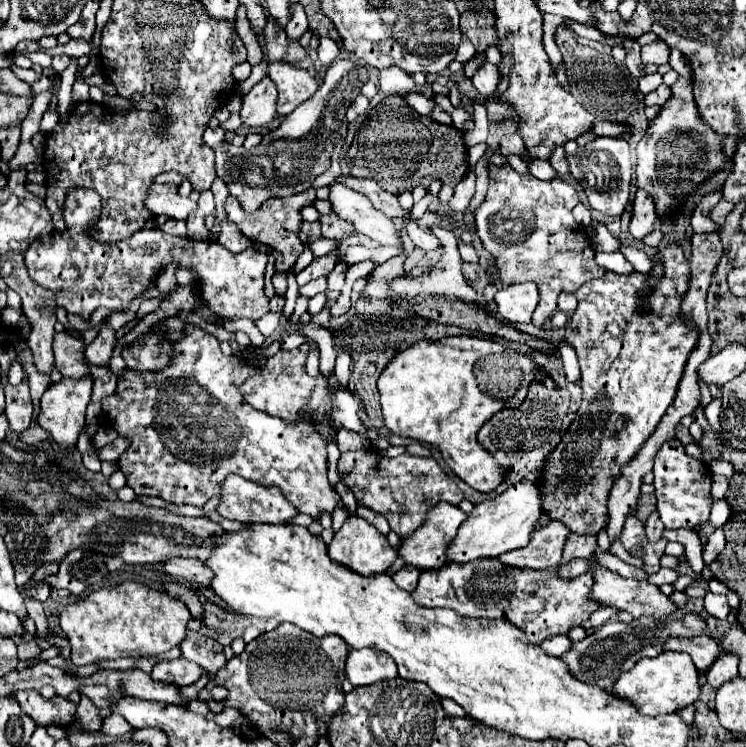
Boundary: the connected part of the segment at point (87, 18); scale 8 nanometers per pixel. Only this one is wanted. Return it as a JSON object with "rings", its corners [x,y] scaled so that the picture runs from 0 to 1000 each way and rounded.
{"rings":[[[122,1],[122,4],[117,4],[111,9],[109,25],[101,33],[95,33],[95,39],[90,39],[90,44],[92,44],[95,52],[114,52],[114,55],[119,55],[125,50],[130,12],[133,12],[133,4],[127,4],[127,1]]]}

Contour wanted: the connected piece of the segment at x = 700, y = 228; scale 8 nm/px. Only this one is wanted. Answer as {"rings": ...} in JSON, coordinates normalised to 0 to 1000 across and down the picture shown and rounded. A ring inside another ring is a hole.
{"rings":[[[966,250],[950,256],[948,261],[942,261],[942,266],[932,274],[929,280],[929,288],[926,288],[926,301],[932,307],[932,312],[953,312],[953,309],[961,309],[964,304],[953,296],[950,285],[953,280],[966,269]]]}

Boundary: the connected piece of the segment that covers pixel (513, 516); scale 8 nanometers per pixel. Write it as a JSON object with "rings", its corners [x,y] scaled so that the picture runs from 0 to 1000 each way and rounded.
{"rings":[[[717,644],[685,649],[672,663],[655,665],[637,676],[637,681],[615,705],[610,724],[605,724],[605,730],[599,732],[599,751],[626,754],[650,746],[666,746],[688,735],[698,735],[709,727],[714,700],[723,695],[725,695],[725,681],[723,681],[723,657],[717,655]]]}

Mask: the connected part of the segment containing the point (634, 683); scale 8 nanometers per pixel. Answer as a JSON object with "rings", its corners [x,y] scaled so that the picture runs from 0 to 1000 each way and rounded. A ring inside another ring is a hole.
{"rings":[[[886,874],[875,882],[862,882],[851,888],[851,893],[835,901],[827,914],[822,917],[822,928],[846,938],[862,957],[894,957],[905,954],[937,936],[940,917],[937,917],[937,898],[932,896],[926,880],[918,874]]]}

